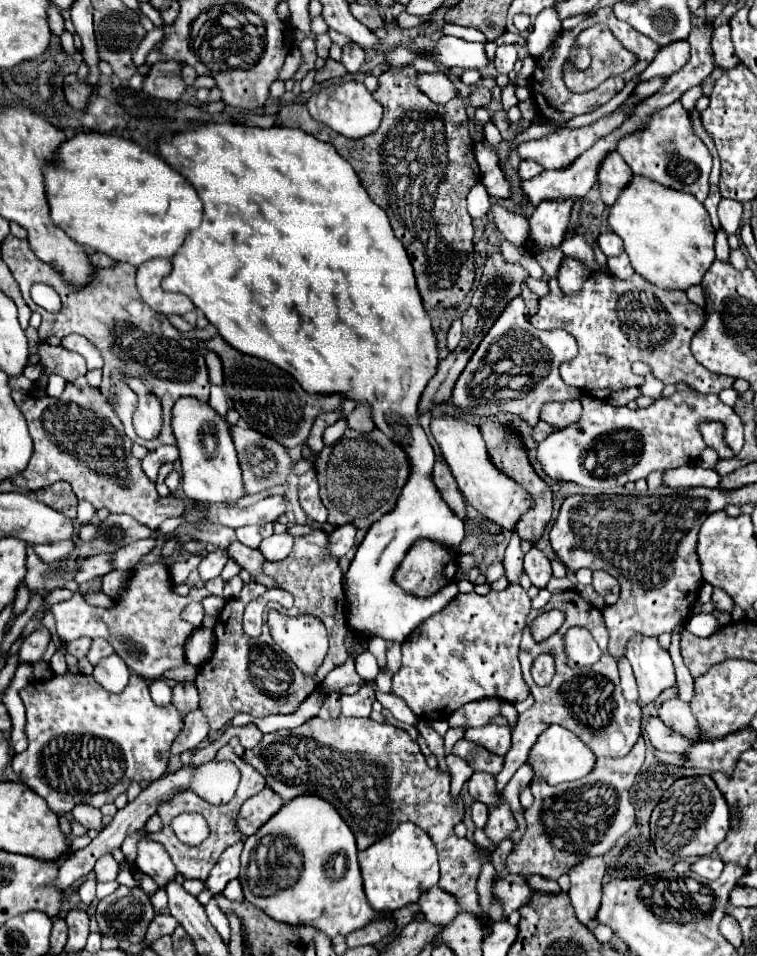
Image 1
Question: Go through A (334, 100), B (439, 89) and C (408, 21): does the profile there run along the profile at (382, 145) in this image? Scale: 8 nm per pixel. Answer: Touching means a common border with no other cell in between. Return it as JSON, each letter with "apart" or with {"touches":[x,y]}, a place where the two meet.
{"A":{"touches":[340,133]},"B":{"touches":[427,95]},"C":"apart"}

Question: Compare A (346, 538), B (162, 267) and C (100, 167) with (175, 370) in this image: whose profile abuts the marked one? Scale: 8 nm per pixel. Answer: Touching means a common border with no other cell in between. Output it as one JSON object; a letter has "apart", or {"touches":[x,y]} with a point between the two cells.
{"A":"apart","B":{"touches":[143,299]},"C":{"touches":[127,263]}}

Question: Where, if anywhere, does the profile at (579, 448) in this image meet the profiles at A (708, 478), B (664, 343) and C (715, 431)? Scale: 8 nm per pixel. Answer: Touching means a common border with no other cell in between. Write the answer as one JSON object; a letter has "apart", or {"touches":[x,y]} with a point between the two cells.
{"A":{"touches":[680,465]},"B":{"touches":[705,394]},"C":{"touches":[723,436]}}

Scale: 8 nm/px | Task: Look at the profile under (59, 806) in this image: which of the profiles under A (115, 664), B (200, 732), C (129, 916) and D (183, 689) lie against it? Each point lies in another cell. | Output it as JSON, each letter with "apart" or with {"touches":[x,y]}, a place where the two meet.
{"A":{"touches":[110,691]},"B":{"touches":[178,735]},"C":"apart","D":{"touches":[176,709]}}

